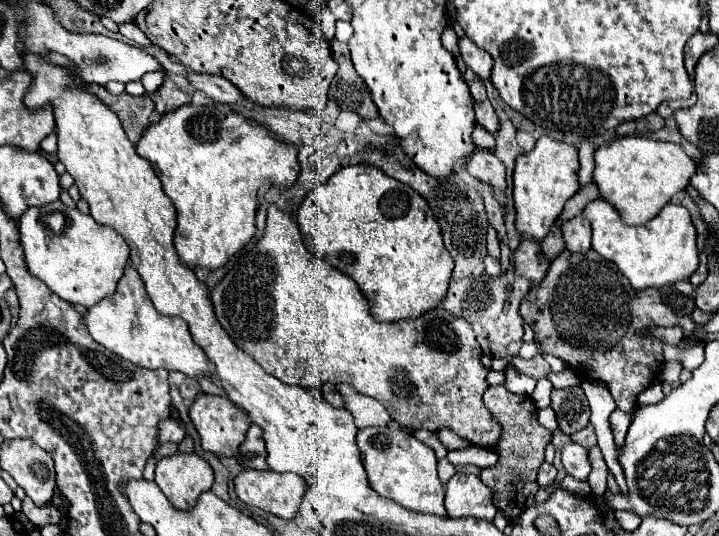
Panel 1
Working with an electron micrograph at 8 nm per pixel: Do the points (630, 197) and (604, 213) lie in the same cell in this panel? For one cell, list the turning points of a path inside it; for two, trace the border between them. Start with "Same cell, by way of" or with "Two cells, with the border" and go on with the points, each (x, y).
Two cells, with the border (599, 197), (608, 202), (608, 204), (613, 205), (620, 220), (628, 226), (645, 224), (656, 216), (666, 204), (673, 201)

